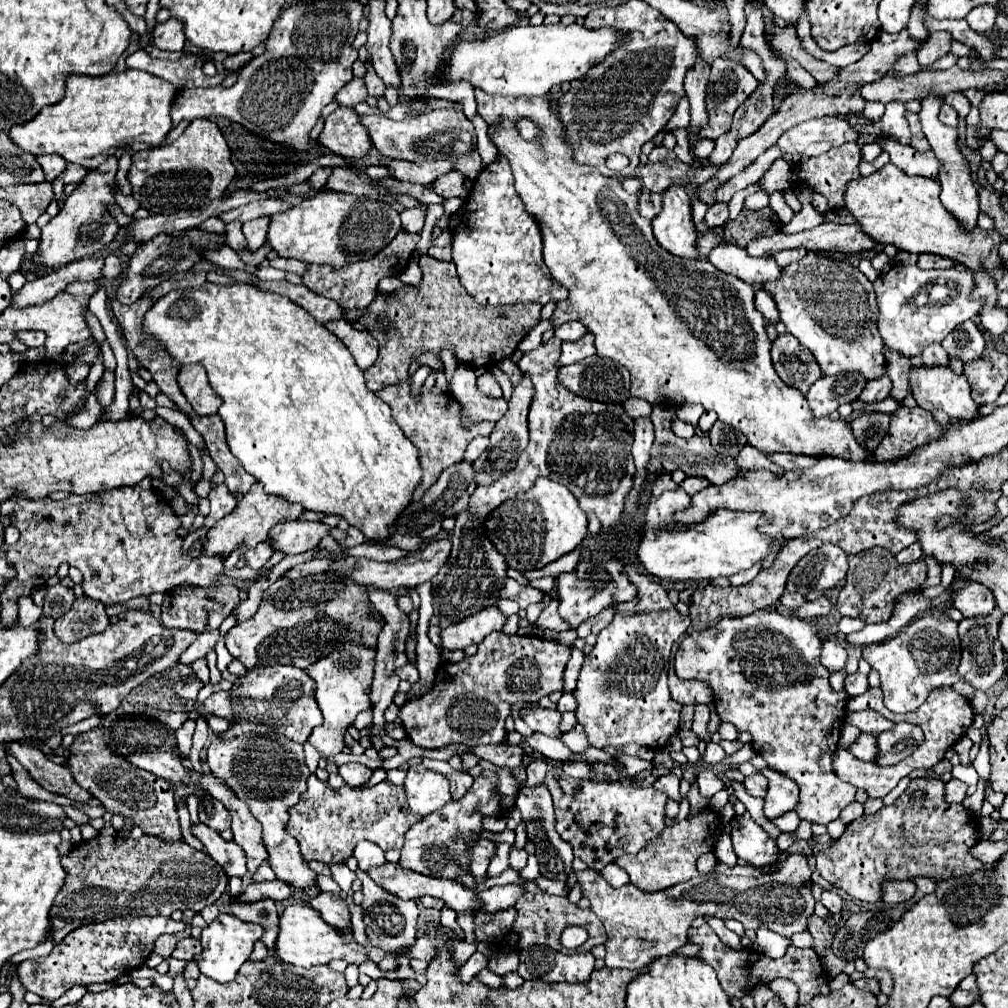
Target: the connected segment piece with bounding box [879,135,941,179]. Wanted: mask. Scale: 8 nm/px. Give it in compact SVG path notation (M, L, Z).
M885 135L879 141L879 145L881 145L883 151L889 153L891 163L897 165L907 175L929 177L929 179L937 179L939 177L941 161L937 161L937 155L933 153L933 149L929 149L929 151L917 151L911 145L901 145L899 141L895 141L889 135Z

